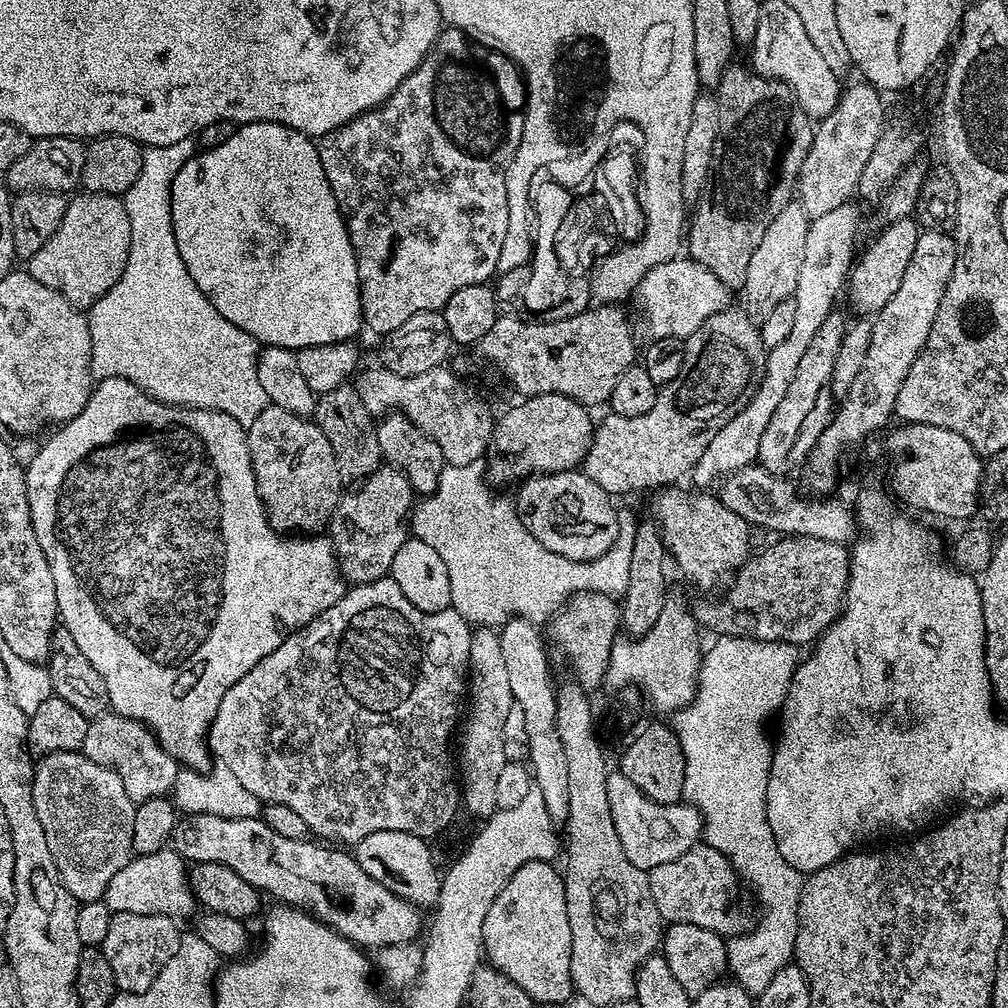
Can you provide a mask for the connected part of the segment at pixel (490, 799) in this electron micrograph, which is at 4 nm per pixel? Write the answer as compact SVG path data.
M480 626L473 631L470 638L468 671L472 705L469 708L467 705L466 719L458 736L458 783L462 789L463 807L468 807L474 815L480 816L479 818L487 818L497 809L498 774L502 771L502 766L509 763L506 750L502 750L502 730L506 726L507 716L510 715L510 706L514 703L510 694L510 677L502 655L500 633L495 627Z

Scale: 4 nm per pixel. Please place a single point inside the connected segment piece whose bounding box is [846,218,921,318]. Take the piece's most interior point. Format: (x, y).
(875, 276)

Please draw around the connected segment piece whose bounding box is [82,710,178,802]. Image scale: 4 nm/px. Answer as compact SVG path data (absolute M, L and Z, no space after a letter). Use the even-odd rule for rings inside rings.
M111 710L91 717L82 751L90 762L98 762L98 766L106 766L117 772L126 786L126 794L130 794L134 802L168 796L172 791L178 761L158 743L156 735L138 720L119 716Z

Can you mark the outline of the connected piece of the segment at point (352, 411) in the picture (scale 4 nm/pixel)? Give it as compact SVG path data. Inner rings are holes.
M344 383L329 393L322 393L316 401L314 422L326 434L330 442L330 450L334 450L334 458L340 467L341 481L359 482L376 468L381 467L382 457L376 433L377 421L362 406L362 398L358 398L355 387Z

